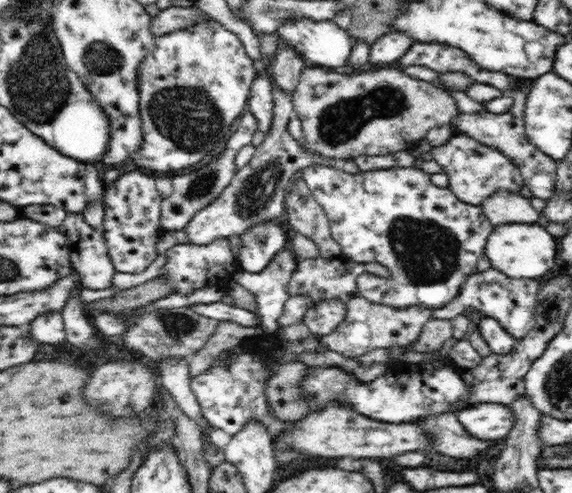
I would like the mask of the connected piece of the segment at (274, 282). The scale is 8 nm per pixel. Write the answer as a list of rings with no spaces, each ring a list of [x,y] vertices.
[[[286,245],[260,273],[238,271],[233,275],[233,280],[243,285],[256,298],[257,311],[261,316],[260,326],[265,333],[273,333],[281,328],[278,319],[284,315],[286,291],[297,260]]]

